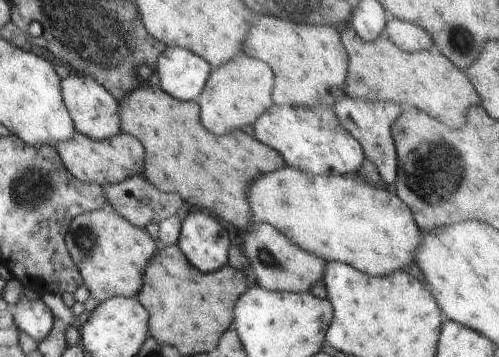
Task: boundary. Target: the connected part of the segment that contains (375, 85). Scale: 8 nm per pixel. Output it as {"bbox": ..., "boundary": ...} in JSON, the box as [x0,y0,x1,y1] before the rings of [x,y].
{"bbox":[341,24,480,126],"boundary":[[[349,24],[341,32],[341,40],[348,52],[344,91],[351,98],[393,101],[403,107],[415,107],[445,126],[461,126],[465,122],[465,110],[479,104],[480,96],[465,72],[437,50],[435,54],[429,50],[410,53],[401,50],[386,35],[365,42]]]}

